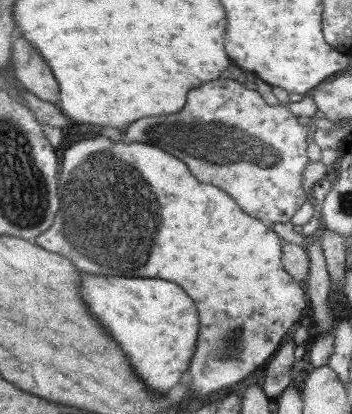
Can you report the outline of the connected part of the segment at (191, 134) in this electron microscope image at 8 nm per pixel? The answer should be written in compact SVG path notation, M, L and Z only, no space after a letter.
M220 78L206 82L206 84L202 84L202 86L194 88L194 90L190 90L188 102L186 102L184 110L178 112L176 116L170 116L170 114L168 114L168 116L156 116L156 118L140 118L138 122L130 124L130 126L126 128L124 140L126 140L126 142L146 142L148 146L158 146L158 148L166 150L168 154L180 158L184 164L188 164L188 170L190 170L200 182L214 184L214 186L226 190L246 214L261 220L263 223L266 223L266 226L272 227L273 224L278 222L291 222L290 220L292 216L294 216L296 210L305 205L307 196L305 195L303 187L303 172L310 161L308 159L308 154L306 153L306 148L308 148L308 144L311 141L311 134L312 128L304 126L303 123L299 124L297 117L288 110L286 104L276 106L268 105L258 91L248 89L245 84L238 82L237 80Z

